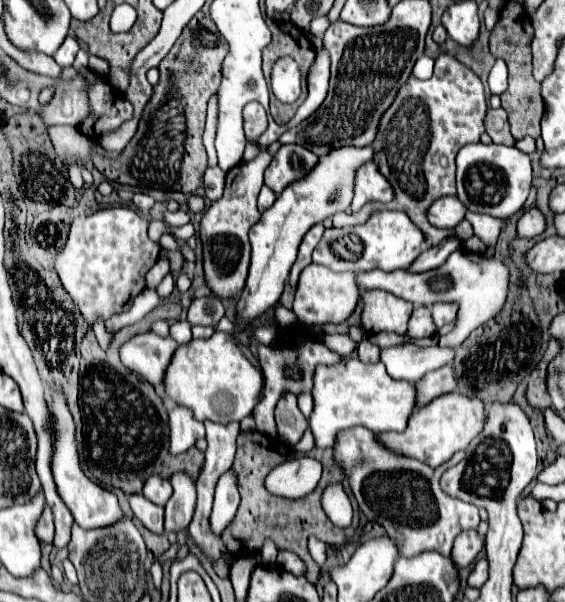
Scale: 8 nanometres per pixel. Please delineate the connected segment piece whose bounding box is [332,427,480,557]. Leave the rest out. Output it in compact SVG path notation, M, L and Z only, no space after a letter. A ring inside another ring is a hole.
M350 427L340 431L332 449L334 461L340 465L344 477L348 479L360 511L366 515L366 519L382 525L386 533L396 539L398 555L416 557L424 551L450 555L454 539L462 531L478 527L478 507L450 497L440 489L442 473L464 457L462 451L456 453L448 463L432 469L416 459L392 455L388 449L382 449L374 433L366 427Z

